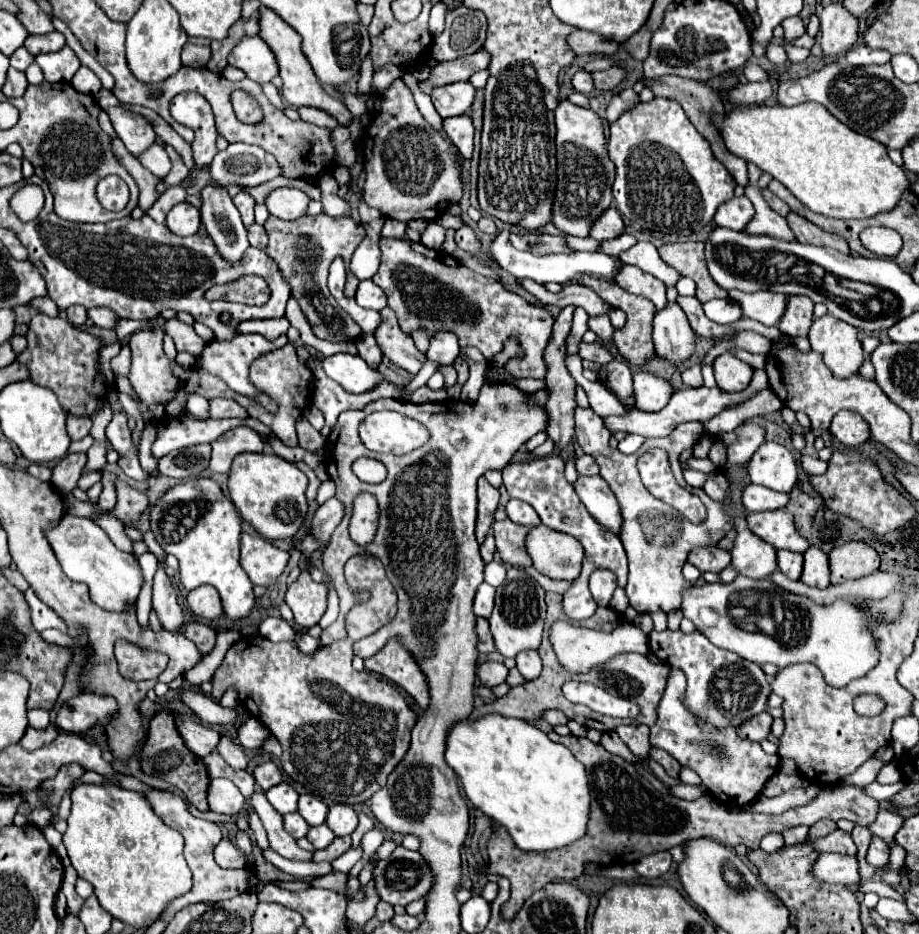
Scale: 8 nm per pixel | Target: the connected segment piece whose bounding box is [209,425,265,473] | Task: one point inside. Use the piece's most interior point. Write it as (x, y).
(241, 439)

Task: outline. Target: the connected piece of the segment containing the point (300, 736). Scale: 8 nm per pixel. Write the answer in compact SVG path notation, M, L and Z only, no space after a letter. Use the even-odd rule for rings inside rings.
M261 635L241 637L225 655L225 661L213 675L213 699L221 699L223 691L235 685L239 703L277 737L283 747L283 771L307 791L327 797L335 803L361 805L381 789L399 761L409 751L411 729L417 713L395 685L377 679L369 671L355 671L351 667L351 641L337 641L317 649L313 655L301 655L291 643L273 643Z

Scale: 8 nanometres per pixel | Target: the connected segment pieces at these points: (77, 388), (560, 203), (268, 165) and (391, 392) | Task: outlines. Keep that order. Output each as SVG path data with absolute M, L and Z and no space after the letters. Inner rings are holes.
M37 313L29 323L27 349L21 355L17 355L17 361L27 365L27 369L31 371L31 381L49 387L57 395L67 415L91 417L97 409L103 407L103 395L107 393L99 357L103 347L105 343L99 337L75 325L69 325L67 319Z
M563 99L555 109L557 123L557 191L553 223L575 237L587 237L591 223L613 203L611 185L615 167L605 151L603 121L591 109L573 105Z
M231 143L225 151L219 151L217 157L211 163L211 177L217 185L229 187L229 185L239 185L239 187L257 187L261 183L267 183L275 177L283 175L281 165L277 165L275 157L267 151L263 151L257 145L245 145L245 143Z
M316 357L317 367L314 373L314 405L317 405L325 415L325 427L321 429L321 435L329 435L331 429L337 423L337 417L341 411L347 409L363 409L367 403L379 399L379 397L393 397L401 399L403 387L397 387L389 381L381 381L377 389L369 389L369 393L345 393L337 383L333 383L323 373L321 358Z

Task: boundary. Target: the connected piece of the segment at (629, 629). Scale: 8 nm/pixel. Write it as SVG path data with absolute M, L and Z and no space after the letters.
M557 621L557 625L551 627L551 643L553 643L553 649L557 653L559 663L565 669L569 669L571 673L585 673L591 667L605 663L607 659L611 659L617 653L629 653L629 651L635 651L635 653L641 653L641 655L649 653L647 635L631 623L617 627L613 633L603 633L603 631L595 631L595 629L575 627L567 621Z

